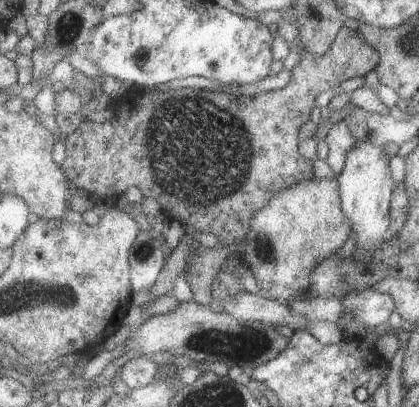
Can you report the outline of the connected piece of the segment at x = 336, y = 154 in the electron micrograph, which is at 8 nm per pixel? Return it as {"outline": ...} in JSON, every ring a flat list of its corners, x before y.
{"outline":[[346,120,333,125,326,141,330,146,330,152,326,161,330,164,336,177,342,176,350,150,354,150,357,138]]}

